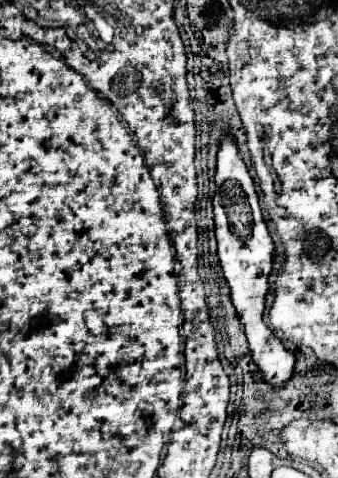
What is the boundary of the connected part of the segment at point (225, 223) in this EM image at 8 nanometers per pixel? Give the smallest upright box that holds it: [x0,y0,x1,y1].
[213,138,295,386]

